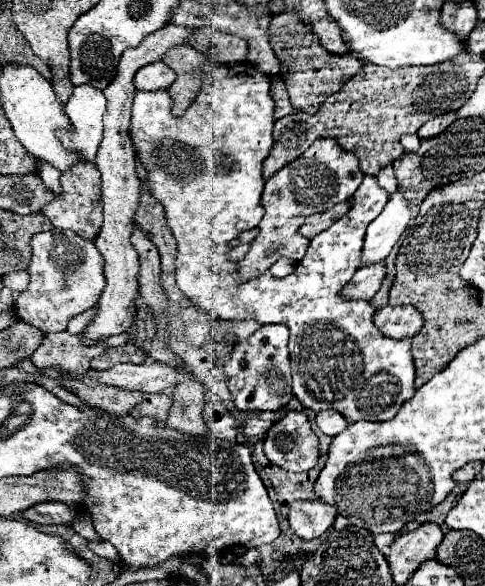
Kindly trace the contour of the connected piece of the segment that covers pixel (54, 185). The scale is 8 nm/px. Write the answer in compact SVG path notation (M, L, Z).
M39 161L39 163L37 163L37 169L39 169L39 175L41 175L41 179L45 181L45 185L47 185L53 193L59 193L59 177L61 177L61 171L55 169L55 167L51 167L51 165L47 165L45 161Z

